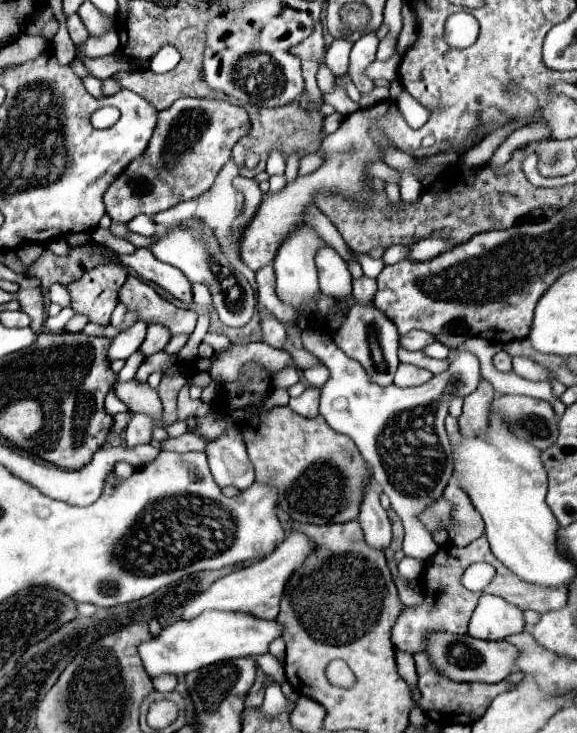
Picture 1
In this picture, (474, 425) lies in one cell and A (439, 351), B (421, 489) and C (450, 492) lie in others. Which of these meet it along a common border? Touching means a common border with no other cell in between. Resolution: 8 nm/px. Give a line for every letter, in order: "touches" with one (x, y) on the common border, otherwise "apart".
A: apart
B: touches (475, 388)
C: apart

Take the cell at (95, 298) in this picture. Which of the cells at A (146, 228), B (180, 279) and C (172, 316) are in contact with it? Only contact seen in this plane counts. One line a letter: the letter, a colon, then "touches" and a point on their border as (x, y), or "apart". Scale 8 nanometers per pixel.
A: apart
B: touches (123, 265)
C: touches (120, 286)

